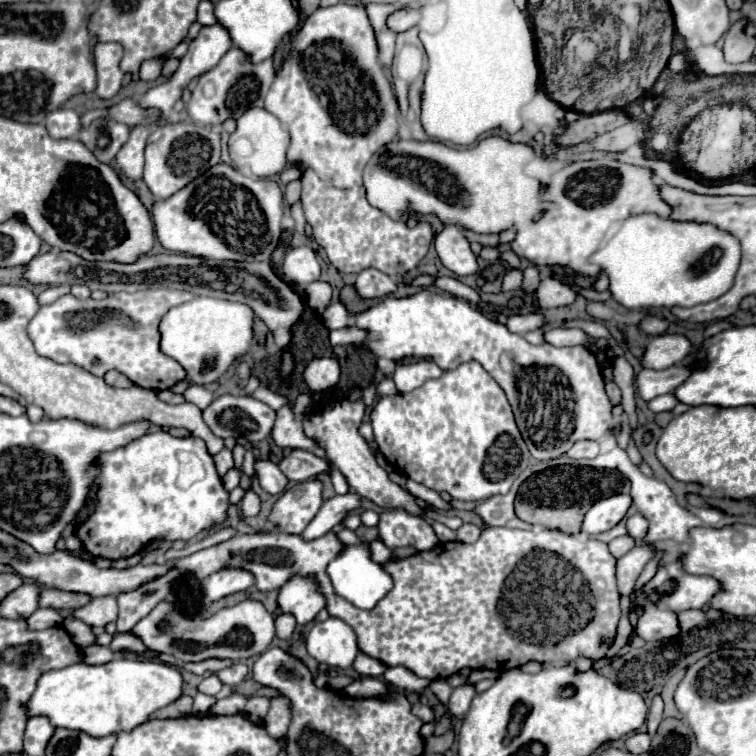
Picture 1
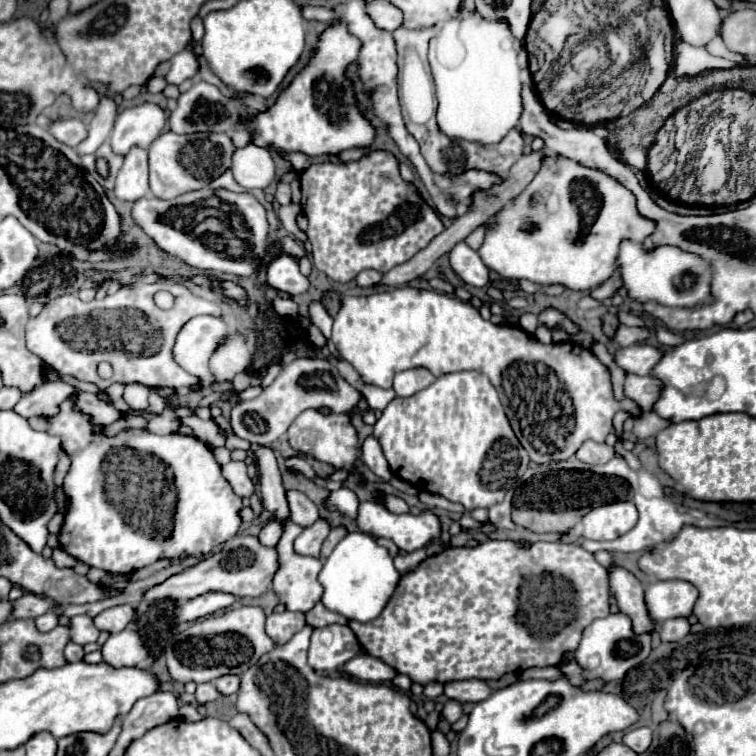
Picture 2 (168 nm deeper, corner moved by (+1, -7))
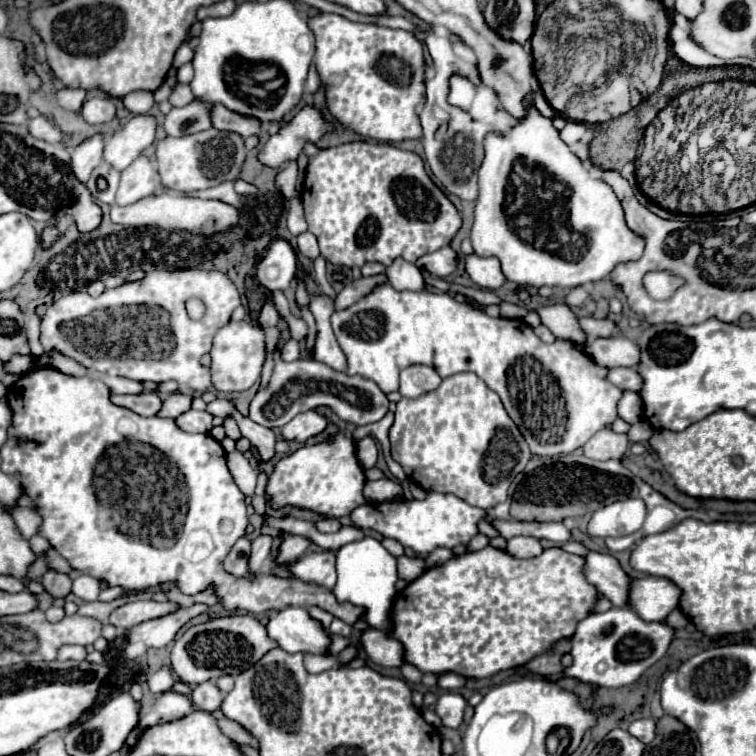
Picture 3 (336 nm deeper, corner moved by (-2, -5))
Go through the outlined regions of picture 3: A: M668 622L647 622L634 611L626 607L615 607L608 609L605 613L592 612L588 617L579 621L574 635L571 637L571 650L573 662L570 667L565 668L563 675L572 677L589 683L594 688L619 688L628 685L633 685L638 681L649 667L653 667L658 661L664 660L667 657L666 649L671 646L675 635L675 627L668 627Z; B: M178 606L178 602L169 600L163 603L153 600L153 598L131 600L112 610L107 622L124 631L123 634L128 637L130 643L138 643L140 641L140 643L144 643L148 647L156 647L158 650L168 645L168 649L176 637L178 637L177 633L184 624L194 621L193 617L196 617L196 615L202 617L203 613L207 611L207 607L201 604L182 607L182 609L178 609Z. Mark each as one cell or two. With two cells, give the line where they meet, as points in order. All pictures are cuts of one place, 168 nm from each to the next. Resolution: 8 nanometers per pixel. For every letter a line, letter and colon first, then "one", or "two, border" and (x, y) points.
A: one
B: two, border (178, 611), (144, 620), (124, 631)

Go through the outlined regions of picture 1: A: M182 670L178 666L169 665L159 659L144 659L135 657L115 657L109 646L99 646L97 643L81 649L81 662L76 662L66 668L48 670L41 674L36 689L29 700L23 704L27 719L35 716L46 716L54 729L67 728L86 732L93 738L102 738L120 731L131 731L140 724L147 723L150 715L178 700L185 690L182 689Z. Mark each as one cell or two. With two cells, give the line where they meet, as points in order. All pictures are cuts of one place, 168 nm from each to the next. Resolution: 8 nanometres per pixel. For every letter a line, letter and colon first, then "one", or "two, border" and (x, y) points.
A: two, border (115, 658), (98, 665), (81, 661)

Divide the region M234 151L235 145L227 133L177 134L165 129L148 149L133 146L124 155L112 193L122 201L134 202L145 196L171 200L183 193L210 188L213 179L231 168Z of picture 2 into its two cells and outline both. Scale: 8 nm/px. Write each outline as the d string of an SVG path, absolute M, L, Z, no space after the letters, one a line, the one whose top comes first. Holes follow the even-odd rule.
M165 129L148 147L148 180L150 196L171 200L183 193L210 188L213 179L231 168L235 145L230 134L198 132L177 134Z
M133 146L124 155L124 162L115 178L112 191L122 201L134 202L150 196L148 149Z

